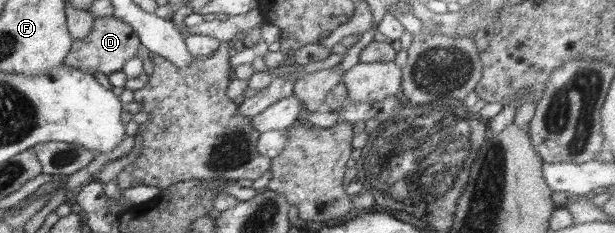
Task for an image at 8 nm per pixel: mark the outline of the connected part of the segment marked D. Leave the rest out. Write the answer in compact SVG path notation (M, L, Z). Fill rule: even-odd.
M114 16L95 17L89 35L86 38L73 39L70 52L64 62L66 65L82 69L85 72L90 72L90 74L106 76L111 72L122 71L122 66L126 64L127 60L137 57L136 54L138 54L140 45L137 32L134 32L132 26L127 22Z

